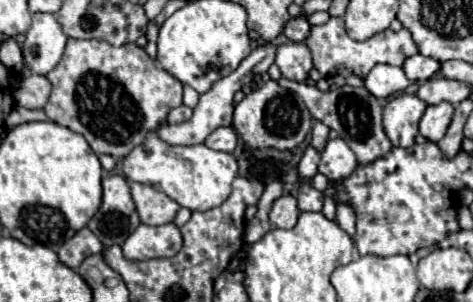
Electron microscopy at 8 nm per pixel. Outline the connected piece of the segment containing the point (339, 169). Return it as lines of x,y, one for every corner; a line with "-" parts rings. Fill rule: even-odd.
340,137
328,139
320,155
318,171
326,175
330,181
336,181
336,179
344,179
344,175
350,175
356,169
356,163
358,161
354,151

